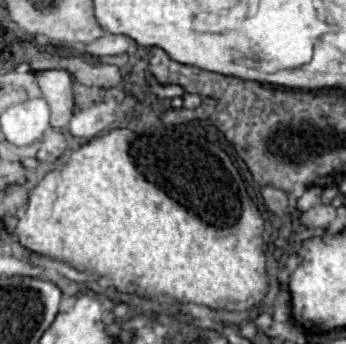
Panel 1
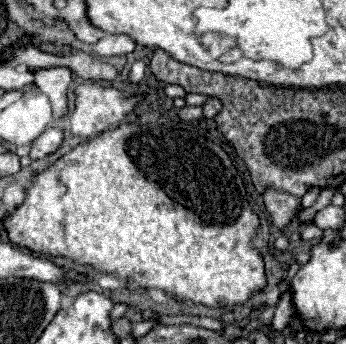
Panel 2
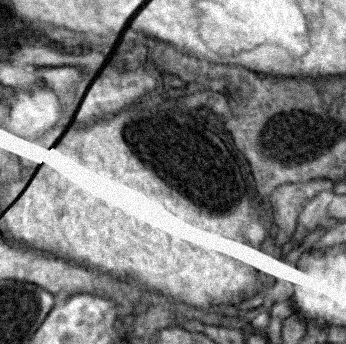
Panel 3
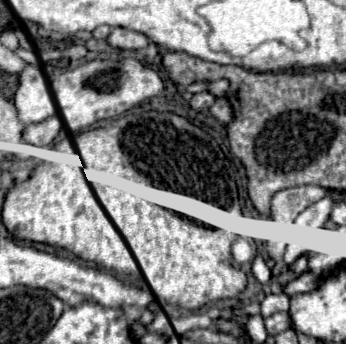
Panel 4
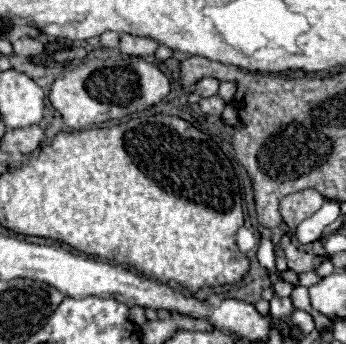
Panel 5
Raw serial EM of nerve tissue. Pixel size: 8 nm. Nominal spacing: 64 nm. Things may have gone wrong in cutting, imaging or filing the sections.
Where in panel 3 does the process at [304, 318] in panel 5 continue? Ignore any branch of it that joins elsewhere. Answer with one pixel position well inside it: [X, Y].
[294, 329]

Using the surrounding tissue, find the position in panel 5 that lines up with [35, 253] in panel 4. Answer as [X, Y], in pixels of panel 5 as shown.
[31, 248]

